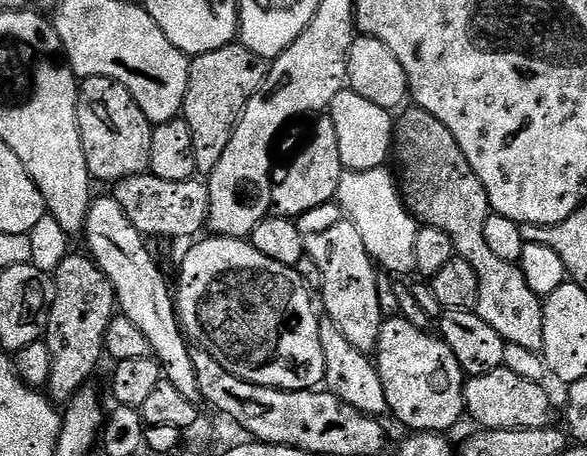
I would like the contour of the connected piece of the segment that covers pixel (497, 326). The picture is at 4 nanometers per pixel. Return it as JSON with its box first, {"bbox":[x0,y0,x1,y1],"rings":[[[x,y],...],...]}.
{"bbox":[393,107,543,353],"rings":[[[418,107],[410,108],[404,108],[393,125],[393,161],[399,164],[397,177],[401,182],[404,205],[415,216],[416,221],[429,227],[437,227],[437,231],[445,231],[445,235],[453,239],[456,254],[465,259],[465,263],[469,263],[473,271],[477,271],[481,295],[474,310],[479,317],[485,319],[485,323],[489,323],[489,327],[493,327],[493,331],[497,331],[497,335],[501,335],[501,339],[508,345],[526,347],[534,353],[540,352],[543,347],[543,301],[526,283],[525,275],[516,262],[493,255],[492,249],[489,248],[489,242],[485,240],[485,219],[491,216],[492,212],[481,179],[477,179],[473,167],[469,167],[469,159],[465,159],[461,147],[457,147],[457,139],[453,139],[449,127],[445,127],[441,119],[433,119],[429,111]]]}

